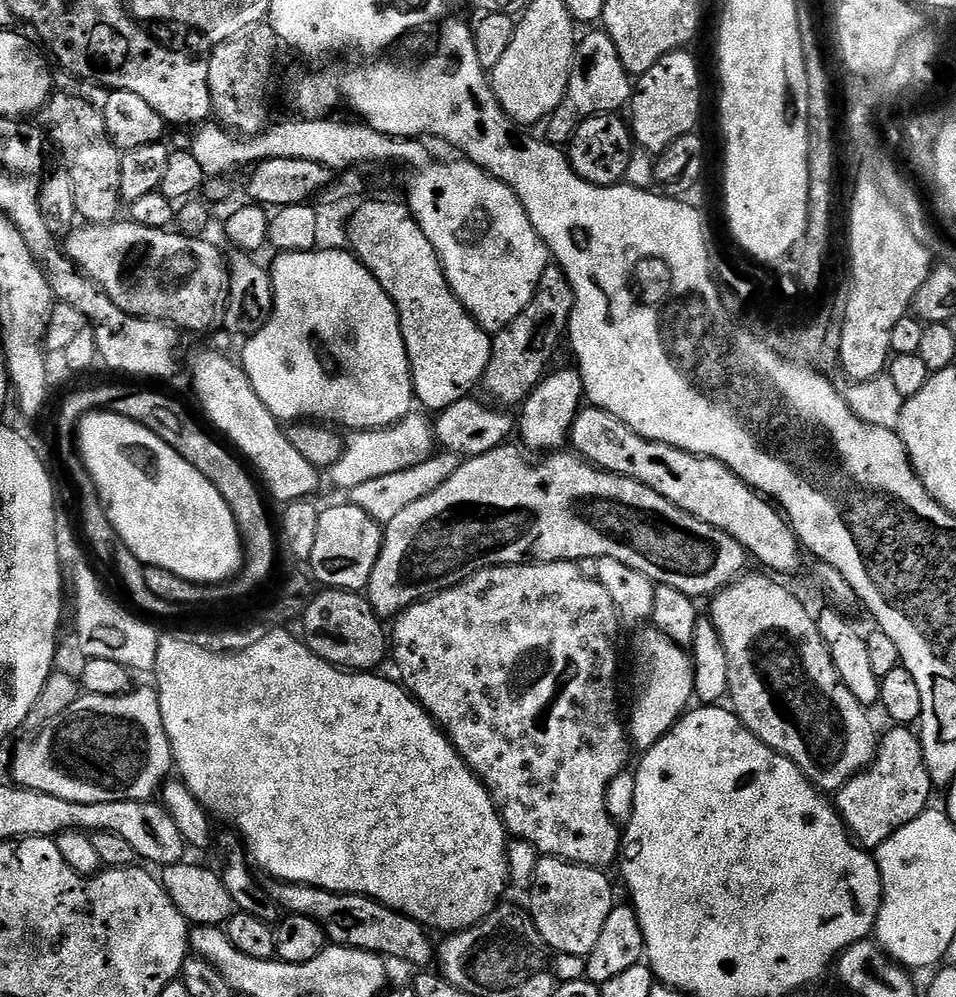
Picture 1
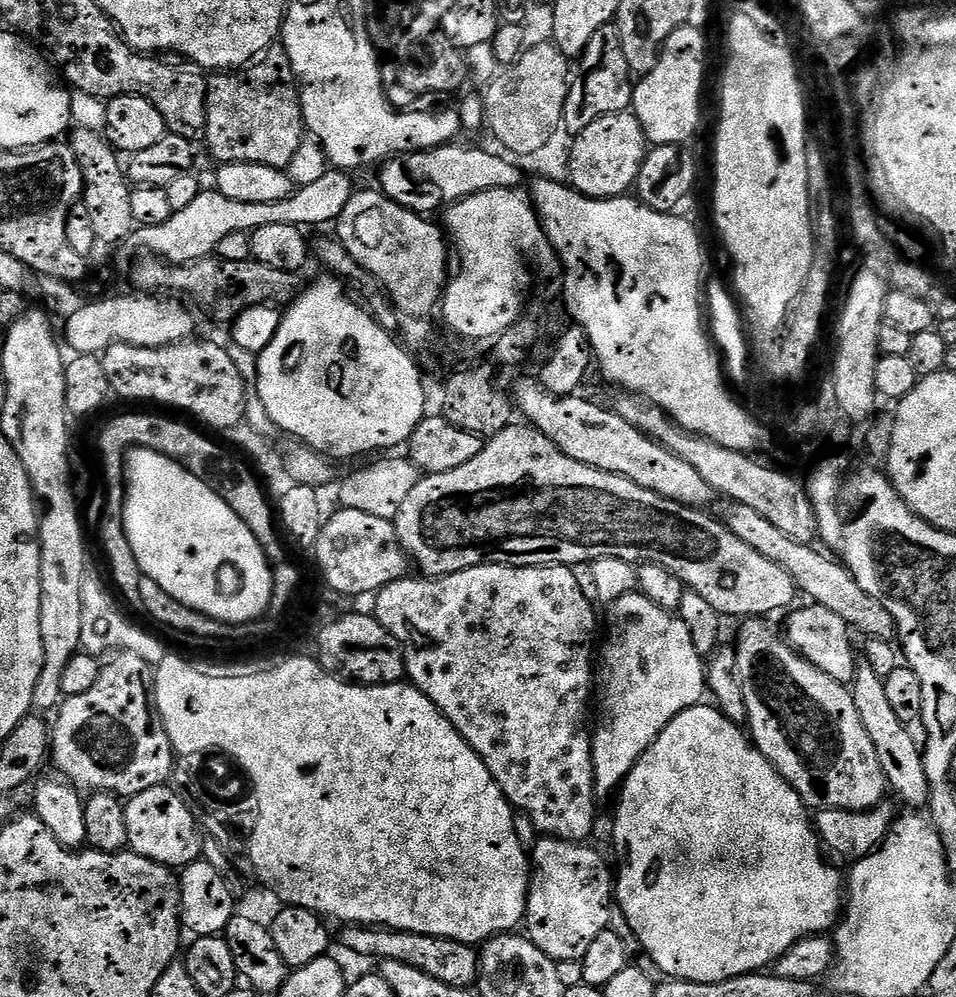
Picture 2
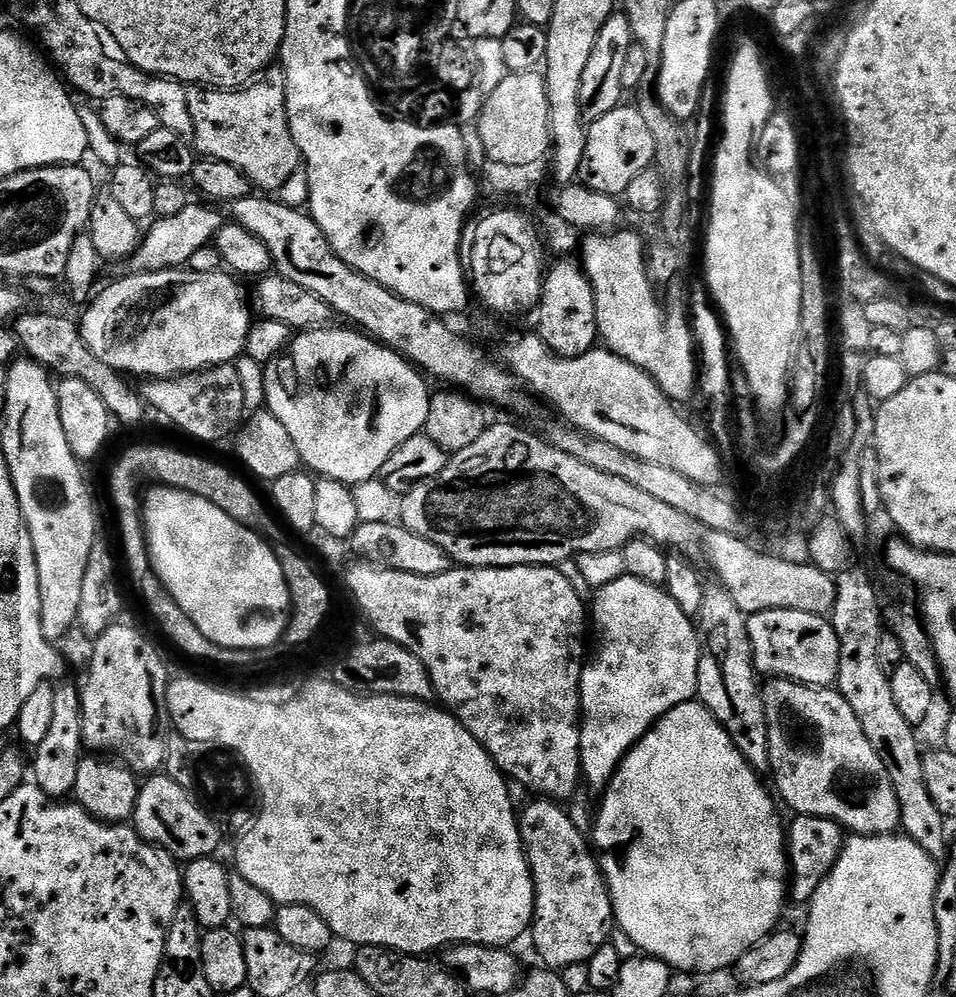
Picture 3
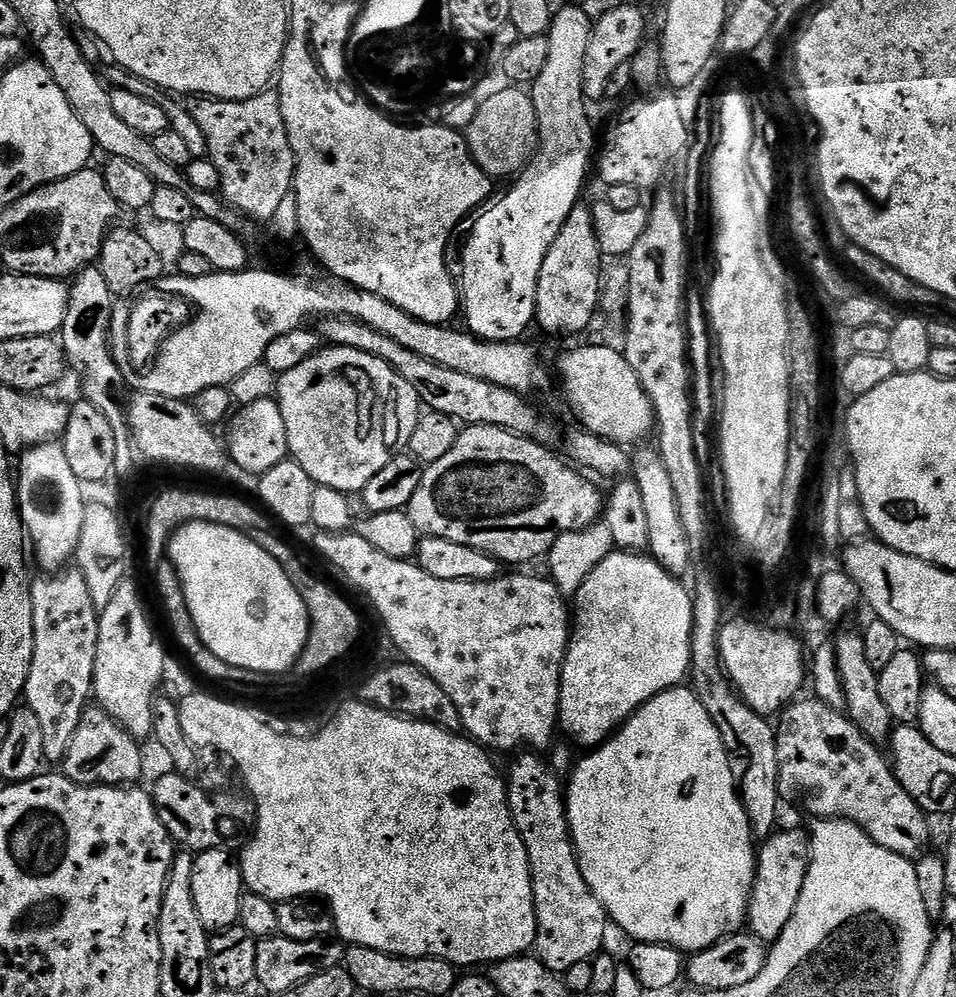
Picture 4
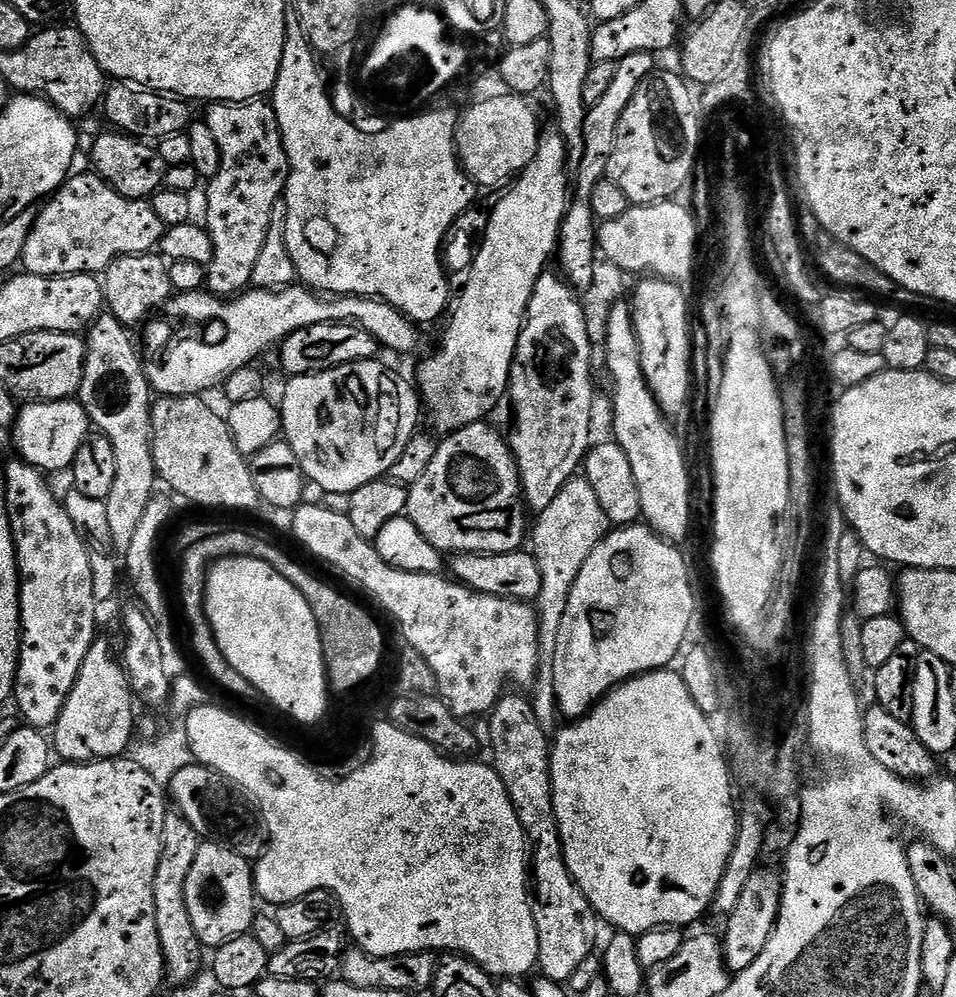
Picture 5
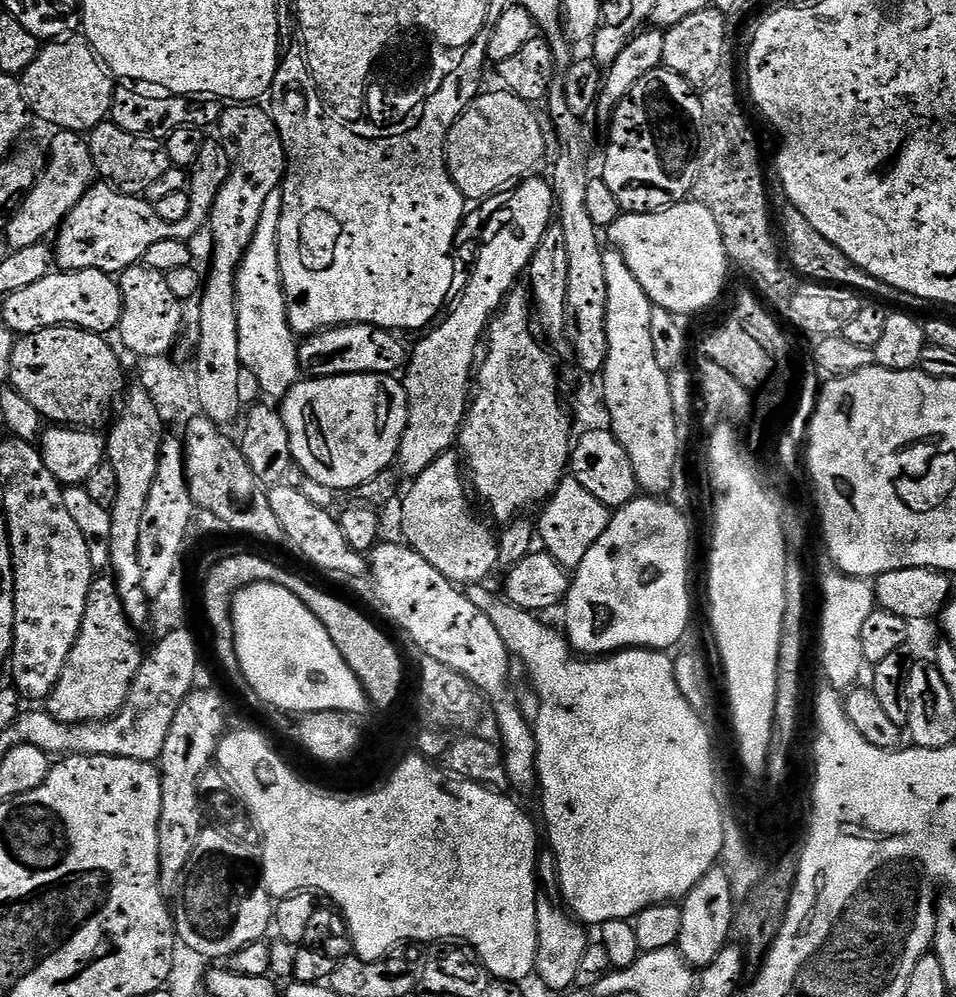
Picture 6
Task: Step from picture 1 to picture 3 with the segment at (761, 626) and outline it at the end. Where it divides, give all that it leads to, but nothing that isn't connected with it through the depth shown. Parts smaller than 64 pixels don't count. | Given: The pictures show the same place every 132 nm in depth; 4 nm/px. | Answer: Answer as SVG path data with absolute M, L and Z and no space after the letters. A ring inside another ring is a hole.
M772 678L763 685L760 697L766 710L766 726L770 734L770 766L772 767L771 779L776 779L775 791L780 791L779 799L789 804L793 808L793 813L801 816L817 816L818 818L830 818L837 820L841 828L857 836L886 836L895 833L900 828L900 807L898 806L898 794L894 794L894 786L890 782L890 774L886 774L886 766L882 766L882 758L870 746L870 741L866 739L866 734L862 731L862 725L858 722L858 717L854 710L850 710L850 702L842 698L842 694L837 692L835 687L812 688L808 684L799 684L793 680L783 678Z

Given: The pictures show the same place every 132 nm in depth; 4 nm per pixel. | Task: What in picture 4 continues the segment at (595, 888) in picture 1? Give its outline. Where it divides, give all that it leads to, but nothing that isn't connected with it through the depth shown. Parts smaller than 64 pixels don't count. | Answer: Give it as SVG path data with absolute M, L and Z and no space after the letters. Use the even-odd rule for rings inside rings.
M524 750L515 757L512 769L506 772L508 789L508 805L514 818L514 826L526 846L526 854L530 862L532 875L532 897L536 907L536 942L534 955L541 960L550 971L563 974L570 966L578 966L578 962L586 962L601 955L604 935L610 929L608 913L604 911L602 902L586 886L586 878L582 878L582 870L578 866L576 847L572 841L572 831L568 825L568 805L566 792L562 787L561 777L552 773L551 763L544 760L543 755L532 750Z

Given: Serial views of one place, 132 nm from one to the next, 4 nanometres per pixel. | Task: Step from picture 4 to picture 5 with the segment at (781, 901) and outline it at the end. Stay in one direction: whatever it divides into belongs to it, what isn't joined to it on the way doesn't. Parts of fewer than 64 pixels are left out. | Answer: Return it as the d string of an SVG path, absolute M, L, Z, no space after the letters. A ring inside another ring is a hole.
M761 866L756 869L754 874L750 874L750 882L746 882L742 895L738 897L738 906L726 917L728 924L722 931L722 943L724 945L724 963L728 965L729 973L745 972L754 962L758 962L758 954L766 950L766 942L770 942L770 934L776 928L776 921L780 919L780 899L784 894L784 881L781 873L776 872L767 866Z

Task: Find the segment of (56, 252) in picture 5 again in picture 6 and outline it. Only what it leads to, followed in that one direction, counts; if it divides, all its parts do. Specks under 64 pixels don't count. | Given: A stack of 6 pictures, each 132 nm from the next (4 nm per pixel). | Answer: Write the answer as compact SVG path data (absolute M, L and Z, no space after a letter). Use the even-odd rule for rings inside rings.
M103 182L93 186L70 210L68 217L60 224L54 236L54 264L62 272L81 272L82 270L102 270L109 274L119 274L130 267L143 261L146 250L163 240L191 241L191 236L196 232L195 219L189 218L182 222L162 222L158 218L155 207L149 204L147 199L140 196L127 196L125 192L119 192Z

